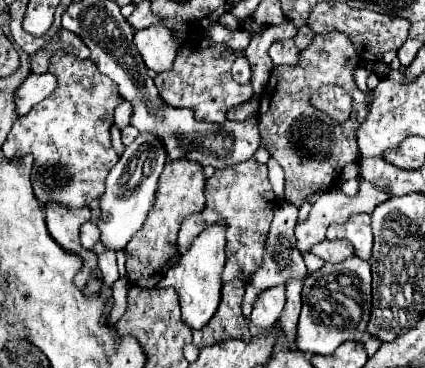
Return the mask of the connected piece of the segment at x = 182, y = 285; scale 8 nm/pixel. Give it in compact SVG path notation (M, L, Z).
M213 224L193 240L187 254L183 254L161 280L159 286L171 286L177 290L181 300L183 324L187 324L191 330L201 330L217 312L217 306L221 302L223 266L225 266L225 228L221 224Z

